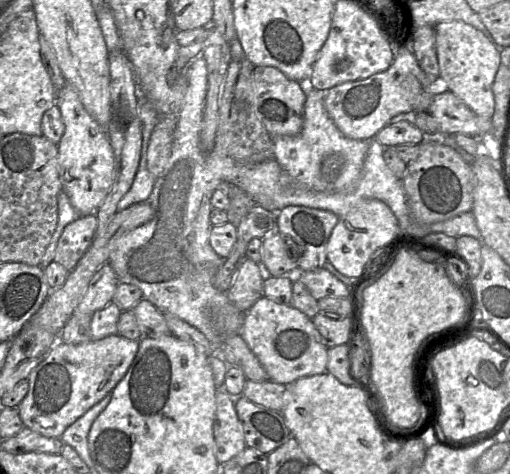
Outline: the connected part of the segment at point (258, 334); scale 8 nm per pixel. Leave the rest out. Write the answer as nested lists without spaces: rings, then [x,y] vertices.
[[[260,297],[245,313],[240,336],[258,358],[270,381],[289,385],[299,378],[327,372],[328,347],[321,341],[312,319],[291,305]]]

